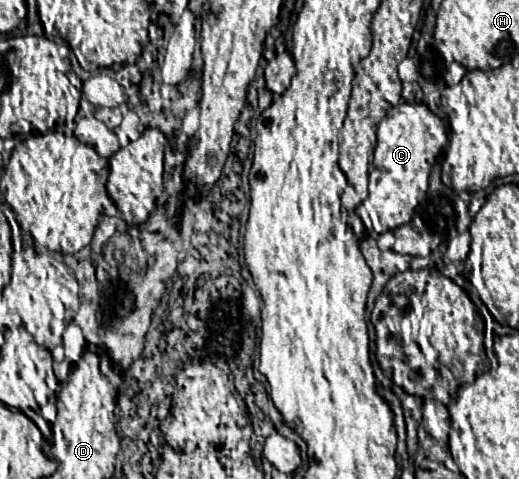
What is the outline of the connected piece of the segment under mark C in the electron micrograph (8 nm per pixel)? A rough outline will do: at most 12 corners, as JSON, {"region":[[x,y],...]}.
{"region":[[424,103],[380,121],[370,167],[384,231],[410,223],[448,135]]}

